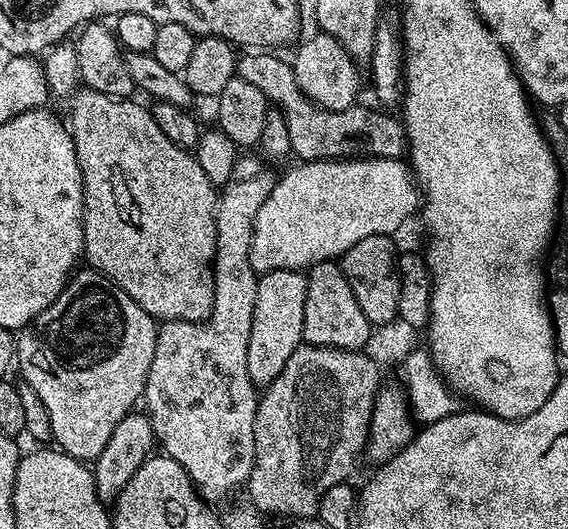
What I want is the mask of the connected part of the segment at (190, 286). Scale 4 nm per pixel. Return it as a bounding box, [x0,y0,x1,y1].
[71,86,218,322]

